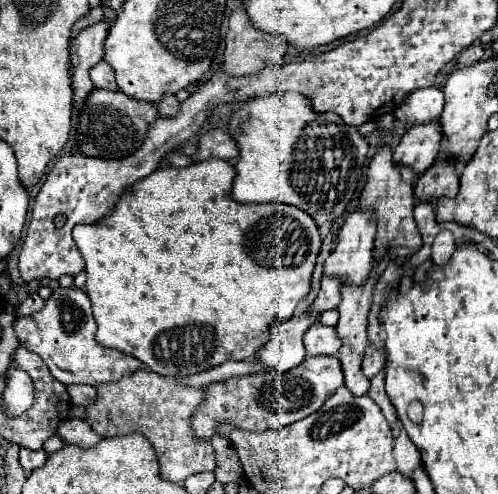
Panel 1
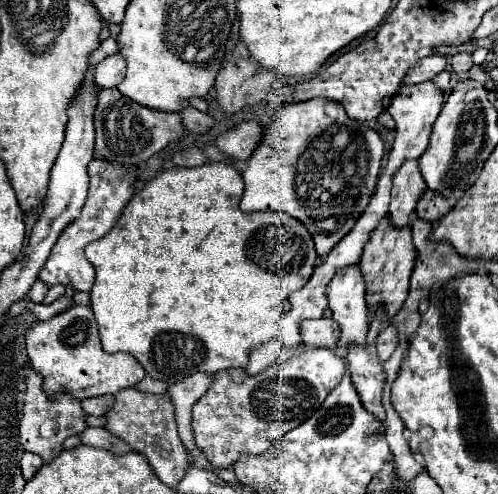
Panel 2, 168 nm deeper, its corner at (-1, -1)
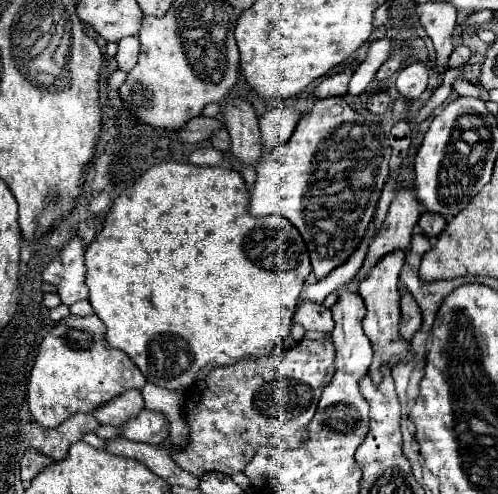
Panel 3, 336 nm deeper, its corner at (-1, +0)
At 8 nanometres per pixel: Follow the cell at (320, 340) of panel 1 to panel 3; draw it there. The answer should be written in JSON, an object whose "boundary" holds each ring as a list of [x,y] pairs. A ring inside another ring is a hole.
{"boundary":[[[305,300],[299,304],[295,312],[295,322],[301,324],[305,330],[319,330],[319,332],[331,332],[335,328],[331,310],[323,304],[315,304],[311,300]]]}

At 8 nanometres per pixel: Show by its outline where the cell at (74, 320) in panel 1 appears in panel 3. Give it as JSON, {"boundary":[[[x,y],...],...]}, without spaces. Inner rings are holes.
{"boundary":[[[67,316],[53,326],[53,330],[43,338],[43,342],[39,346],[39,354],[37,354],[37,360],[31,370],[31,378],[29,378],[31,420],[35,424],[39,424],[41,428],[55,428],[63,420],[67,420],[71,414],[93,412],[95,408],[99,408],[99,406],[107,404],[109,400],[113,400],[115,396],[123,394],[125,390],[143,388],[145,382],[147,380],[143,378],[141,370],[131,362],[131,358],[127,358],[127,354],[123,354],[117,348],[111,348],[105,342],[105,326],[97,316],[85,316],[85,318]]]}

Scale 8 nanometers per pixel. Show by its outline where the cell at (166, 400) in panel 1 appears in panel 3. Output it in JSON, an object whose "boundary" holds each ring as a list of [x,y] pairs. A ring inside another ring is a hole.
{"boundary":[[[141,410],[121,430],[123,430],[123,438],[131,442],[161,444],[169,436],[169,420],[151,410]]]}

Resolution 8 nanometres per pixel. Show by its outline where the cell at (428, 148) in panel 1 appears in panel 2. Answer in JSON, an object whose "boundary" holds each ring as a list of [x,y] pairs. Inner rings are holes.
{"boundary":[[[407,159],[393,175],[391,205],[389,205],[389,217],[391,217],[393,225],[403,227],[409,223],[409,215],[413,213],[425,187],[427,185],[419,171],[419,161]]]}

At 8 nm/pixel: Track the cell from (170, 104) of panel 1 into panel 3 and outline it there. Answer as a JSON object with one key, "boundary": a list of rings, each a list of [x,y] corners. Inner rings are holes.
{"boundary":[[[223,128],[223,130],[215,132],[215,134],[211,136],[211,144],[213,144],[213,148],[217,148],[217,150],[221,150],[221,152],[227,152],[227,150],[229,150],[229,146],[231,146],[227,130]]]}

